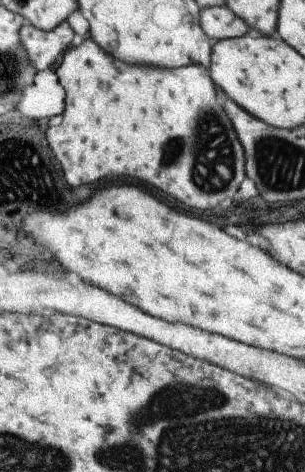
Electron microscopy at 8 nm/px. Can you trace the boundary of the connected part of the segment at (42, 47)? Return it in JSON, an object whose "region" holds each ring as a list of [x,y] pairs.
{"region":[[[66,20],[61,21],[50,31],[42,31],[28,21],[24,22],[19,29],[20,43],[36,72],[50,68],[54,59],[62,55],[70,45],[72,37],[74,37],[74,32]]]}

